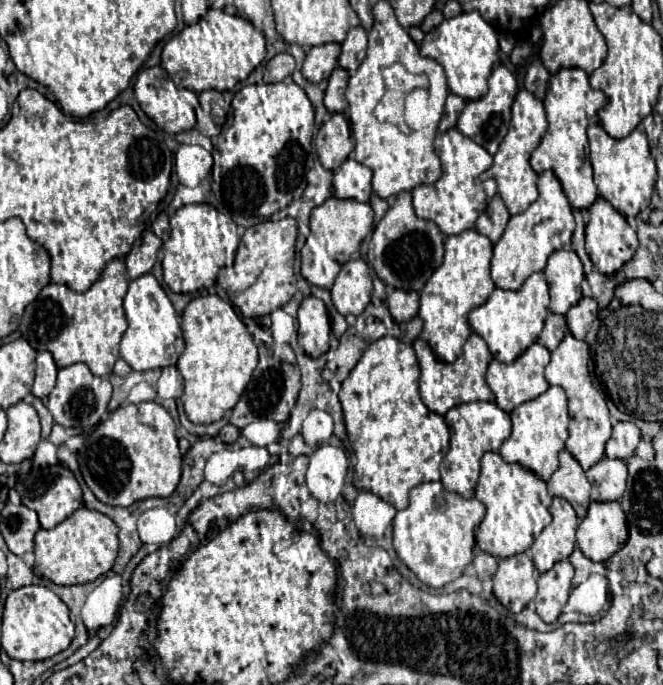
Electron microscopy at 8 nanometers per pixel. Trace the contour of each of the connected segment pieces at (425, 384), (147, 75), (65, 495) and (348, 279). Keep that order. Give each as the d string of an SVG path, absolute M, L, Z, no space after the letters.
M471 334L463 346L463 354L453 364L439 362L435 358L433 350L421 338L417 338L413 342L413 348L415 348L417 360L421 366L421 382L419 382L421 400L423 400L423 404L427 404L427 408L431 408L431 412L445 416L451 408L455 408L459 404L477 402L477 400L495 402L495 396L485 382L485 372L487 372L487 366L491 362L491 352L489 352L489 348L481 336Z
M143 68L135 80L135 98L141 110L165 132L177 134L195 126L193 108L179 98L171 76L161 68Z
M55 464L55 466L45 466L39 470L31 470L23 482L19 482L15 486L15 490L21 494L21 500L27 508L35 510L41 522L41 528L55 528L57 524L61 524L65 518L69 518L77 508L83 506L83 494L81 494L81 486L77 484L73 472L63 466L63 464Z
M349 260L343 264L333 288L331 298L339 314L359 316L363 308L371 302L371 276L369 266L363 260Z

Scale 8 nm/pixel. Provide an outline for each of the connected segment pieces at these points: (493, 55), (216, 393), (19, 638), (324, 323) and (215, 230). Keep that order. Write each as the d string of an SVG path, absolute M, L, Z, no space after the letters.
M463 12L455 18L443 20L435 30L431 30L421 42L421 54L433 58L445 68L451 92L463 96L463 100L477 100L487 92L487 78L499 58L497 32L479 12Z
M219 296L191 300L183 312L181 330L185 350L177 360L177 368L185 380L185 392L181 396L185 414L193 424L217 422L239 402L239 396L249 384L257 366L257 346L233 306Z
M23 586L11 590L1 618L1 646L13 660L47 660L65 648L75 638L75 626L69 618L69 608L63 600L45 586Z
M307 296L299 306L299 346L309 354L309 358L319 358L329 350L329 334L331 324L325 310L325 304Z
M189 204L183 206L175 212L175 216L171 218L171 236L169 240L163 244L163 281L169 286L171 292L197 292L203 288L209 288L215 284L219 270L226 266L232 266L235 260L235 253L239 246L239 234L235 222L231 220L231 216L221 214L219 210L215 210L209 204Z

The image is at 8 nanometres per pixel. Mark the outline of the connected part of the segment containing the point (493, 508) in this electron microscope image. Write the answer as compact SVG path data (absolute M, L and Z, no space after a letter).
M489 452L481 460L481 476L475 498L487 508L487 514L477 528L475 544L481 552L491 552L495 558L507 558L525 552L551 522L549 506L553 498L549 496L545 484L519 464L505 462L497 452Z

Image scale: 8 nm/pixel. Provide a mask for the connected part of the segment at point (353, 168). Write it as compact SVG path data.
M351 156L339 170L335 170L333 196L339 196L341 200L369 202L373 192L371 178L373 178L373 172Z

